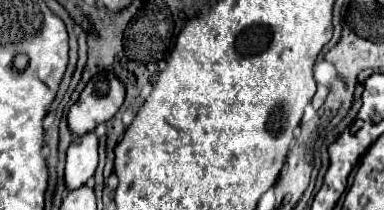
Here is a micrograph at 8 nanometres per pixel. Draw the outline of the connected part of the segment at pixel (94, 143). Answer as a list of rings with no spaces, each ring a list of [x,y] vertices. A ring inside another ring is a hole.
[[[84,134],[82,138],[74,138],[66,152],[64,166],[64,182],[66,190],[76,190],[84,186],[98,166],[98,138],[96,134]]]

